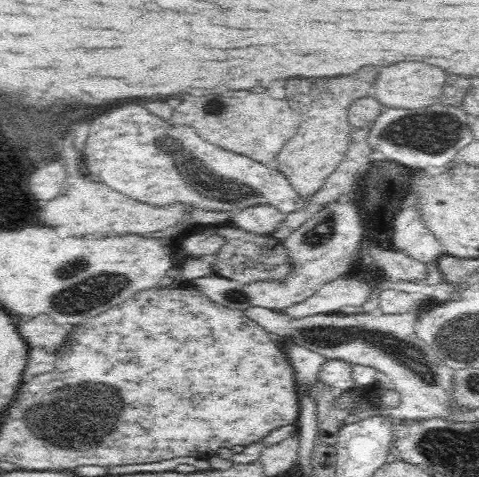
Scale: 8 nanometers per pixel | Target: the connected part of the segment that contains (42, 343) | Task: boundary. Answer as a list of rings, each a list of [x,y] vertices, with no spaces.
[[[39,315],[18,325],[18,335],[28,349],[43,349],[46,354],[55,354],[68,333],[68,327],[54,325],[47,315]]]

